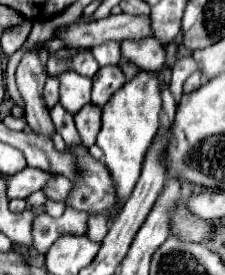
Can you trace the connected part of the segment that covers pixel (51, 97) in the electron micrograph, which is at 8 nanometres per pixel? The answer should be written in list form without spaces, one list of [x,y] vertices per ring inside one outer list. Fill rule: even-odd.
[[[48,76],[48,82],[44,86],[44,102],[48,108],[54,108],[58,104],[58,84],[54,76]]]

